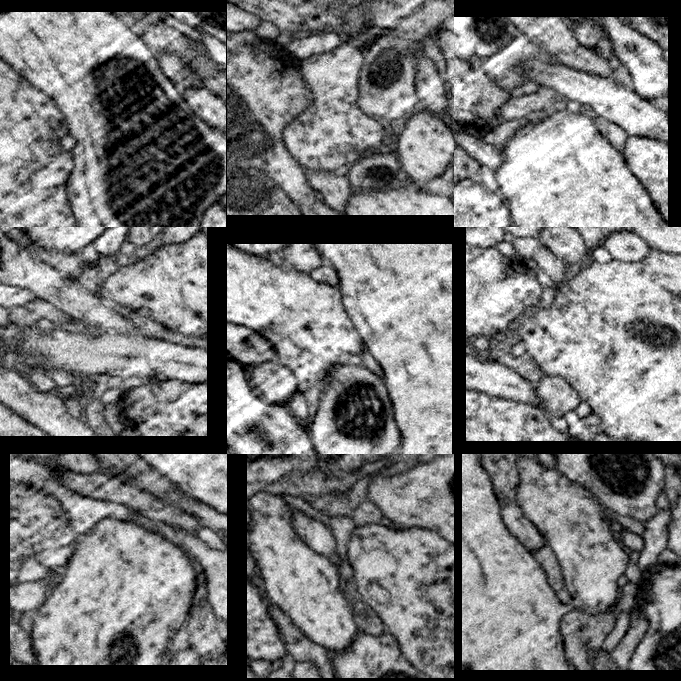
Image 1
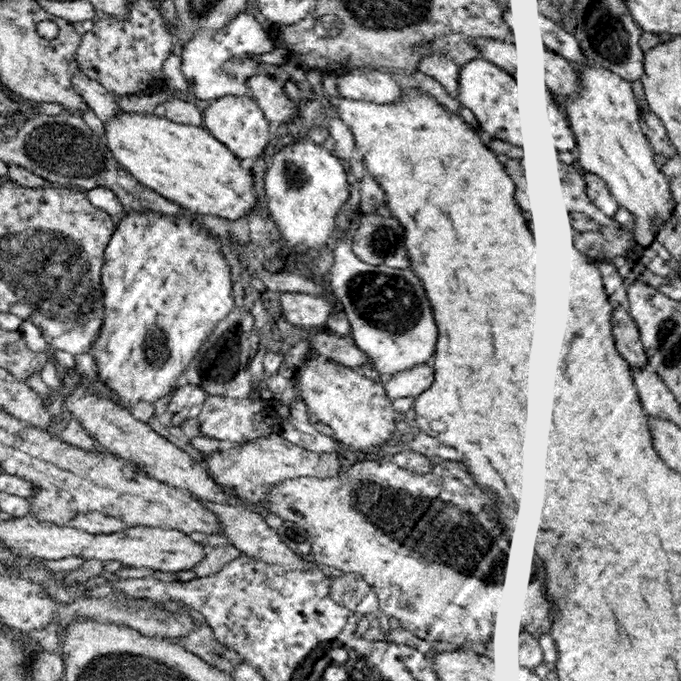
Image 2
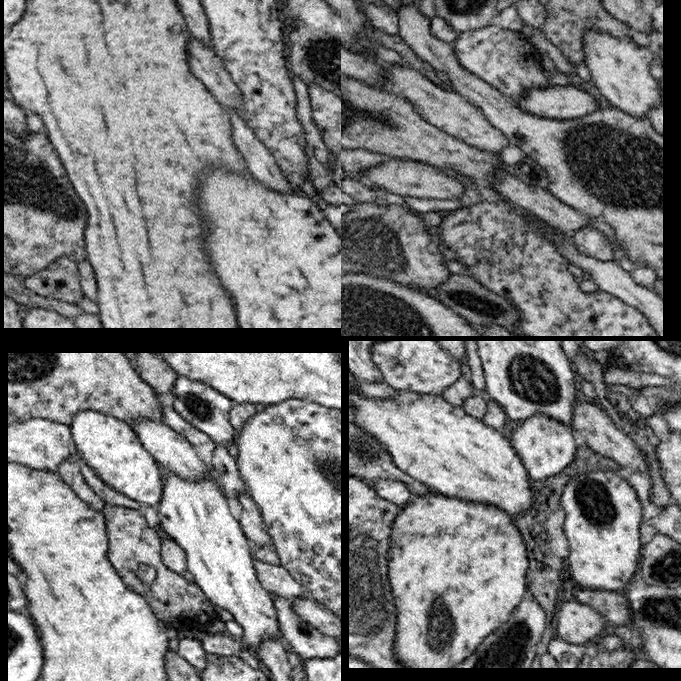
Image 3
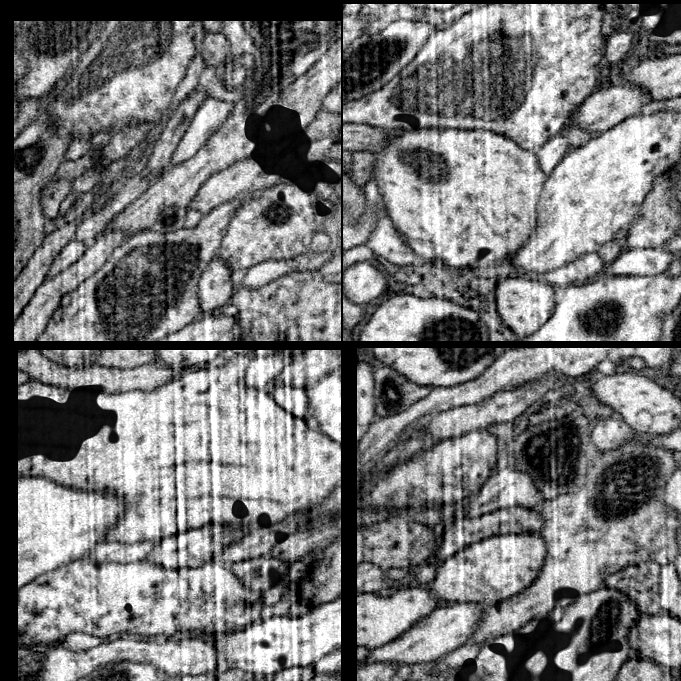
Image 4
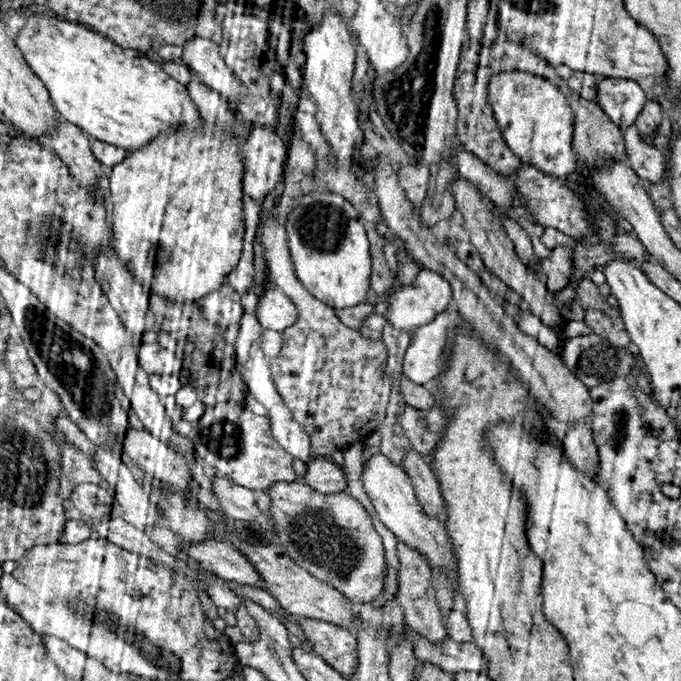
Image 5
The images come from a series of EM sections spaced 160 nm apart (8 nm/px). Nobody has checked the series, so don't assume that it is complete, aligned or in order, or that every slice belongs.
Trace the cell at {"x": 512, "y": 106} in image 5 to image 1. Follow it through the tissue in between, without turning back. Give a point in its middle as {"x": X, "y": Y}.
{"x": 255, "y": 630}

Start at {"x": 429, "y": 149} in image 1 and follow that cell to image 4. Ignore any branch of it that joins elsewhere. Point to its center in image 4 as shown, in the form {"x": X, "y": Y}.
{"x": 523, "y": 304}

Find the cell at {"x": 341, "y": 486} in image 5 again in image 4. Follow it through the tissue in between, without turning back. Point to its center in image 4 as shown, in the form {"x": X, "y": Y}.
{"x": 213, "y": 288}

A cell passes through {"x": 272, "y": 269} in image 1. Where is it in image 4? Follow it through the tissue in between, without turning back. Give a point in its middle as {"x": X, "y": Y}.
{"x": 591, "y": 198}

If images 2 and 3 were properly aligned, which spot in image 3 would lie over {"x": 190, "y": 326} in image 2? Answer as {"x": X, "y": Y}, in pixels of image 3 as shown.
{"x": 476, "y": 633}

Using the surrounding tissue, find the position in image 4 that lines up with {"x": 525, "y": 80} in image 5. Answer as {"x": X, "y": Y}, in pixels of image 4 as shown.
{"x": 540, "y": 579}

